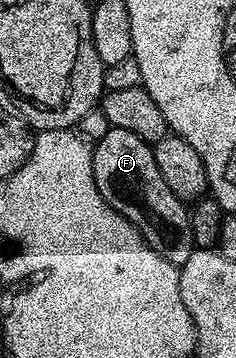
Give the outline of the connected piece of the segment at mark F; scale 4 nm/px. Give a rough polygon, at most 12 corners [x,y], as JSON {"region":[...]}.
{"region":[[110,128],[95,187],[174,267],[194,251],[190,210],[153,145]]}

